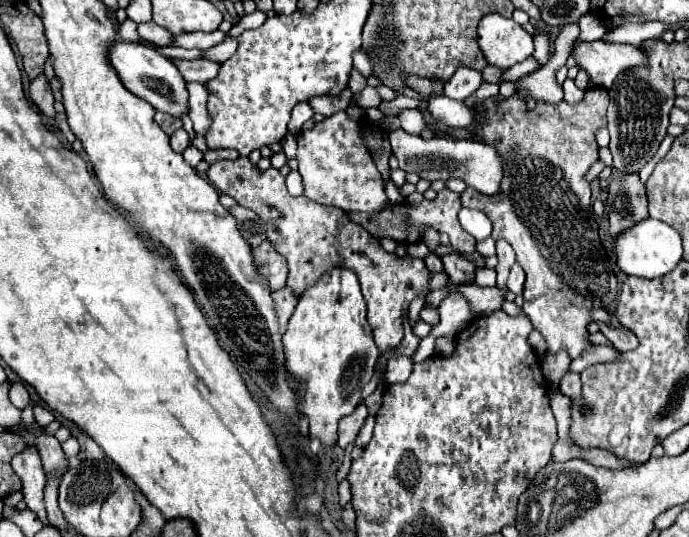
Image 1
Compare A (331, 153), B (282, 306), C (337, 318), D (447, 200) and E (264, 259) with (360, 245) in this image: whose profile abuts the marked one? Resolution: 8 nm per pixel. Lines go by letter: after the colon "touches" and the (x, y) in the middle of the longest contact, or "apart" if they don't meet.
A: touches (325, 204)
B: touches (292, 290)
C: touches (361, 295)
D: touches (361, 226)
E: touches (282, 256)

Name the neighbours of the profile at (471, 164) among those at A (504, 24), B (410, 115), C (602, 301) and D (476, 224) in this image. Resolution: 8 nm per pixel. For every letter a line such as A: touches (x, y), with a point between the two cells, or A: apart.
A: apart
B: touches (408, 131)
C: touches (501, 167)
D: apart

